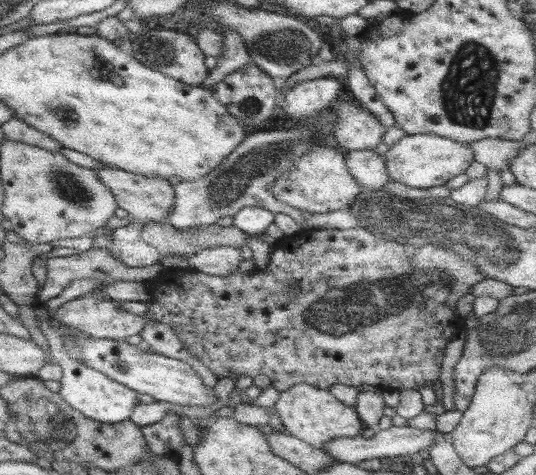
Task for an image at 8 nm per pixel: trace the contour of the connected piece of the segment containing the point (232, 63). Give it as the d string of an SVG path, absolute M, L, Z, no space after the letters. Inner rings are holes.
M227 32L226 37L225 53L218 60L217 67L211 71L207 80L202 84L214 92L216 92L217 84L226 80L227 76L253 62L251 50L242 34Z

